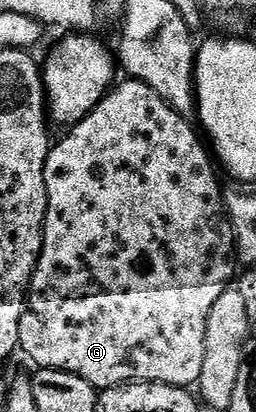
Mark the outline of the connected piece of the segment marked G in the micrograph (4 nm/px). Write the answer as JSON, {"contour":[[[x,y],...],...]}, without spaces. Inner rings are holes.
{"contour":[[[128,78],[126,82],[112,86],[107,96],[80,123],[74,124],[68,130],[71,132],[60,143],[58,140],[47,155],[47,216],[43,226],[43,248],[31,278],[25,310],[21,317],[19,347],[36,363],[36,368],[68,371],[89,381],[89,385],[96,389],[122,387],[125,383],[164,383],[170,387],[187,389],[198,384],[201,365],[205,365],[205,329],[209,321],[209,309],[213,309],[217,297],[221,297],[221,293],[225,293],[232,286],[231,274],[235,271],[235,263],[237,264],[235,231],[231,228],[231,217],[227,214],[225,191],[219,188],[219,179],[215,176],[216,164],[209,151],[207,156],[200,132],[195,132],[187,124],[190,122],[184,116],[178,115],[161,96],[153,93],[149,85],[133,78]]]}

